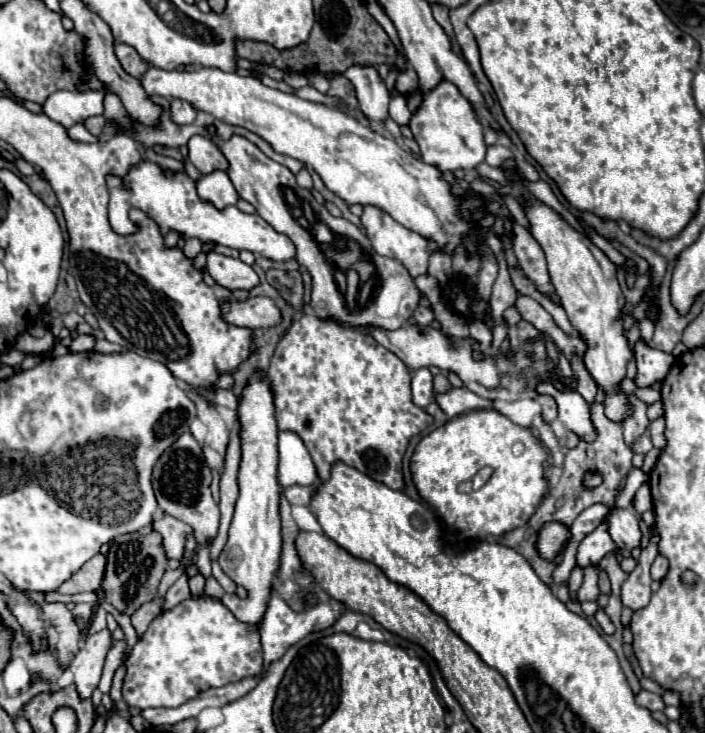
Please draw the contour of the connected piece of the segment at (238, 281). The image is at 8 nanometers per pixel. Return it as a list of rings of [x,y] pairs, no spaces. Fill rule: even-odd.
[[[216,251],[208,253],[208,273],[214,277],[214,281],[218,285],[222,285],[230,291],[234,291],[234,289],[250,291],[260,285],[260,279],[250,265],[242,263],[240,259],[220,255]]]

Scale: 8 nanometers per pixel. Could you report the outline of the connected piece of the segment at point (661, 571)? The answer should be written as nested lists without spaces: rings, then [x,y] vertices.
[[[658,555],[658,557],[654,559],[652,567],[650,567],[650,575],[652,575],[654,581],[660,581],[660,579],[664,579],[666,573],[668,573],[668,561],[666,561],[666,557]]]

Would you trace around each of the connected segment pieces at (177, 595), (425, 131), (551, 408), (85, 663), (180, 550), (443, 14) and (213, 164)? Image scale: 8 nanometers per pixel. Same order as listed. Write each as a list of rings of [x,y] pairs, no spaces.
[[[186,571],[178,577],[178,581],[168,589],[168,593],[166,593],[166,603],[164,603],[164,609],[172,609],[172,607],[176,607],[180,601],[184,601],[184,599],[190,599],[192,597],[192,593],[190,593],[190,589],[188,589],[188,575],[186,575]]]
[[[440,81],[434,89],[422,91],[422,103],[410,117],[410,131],[414,141],[420,147],[420,155],[424,163],[436,165],[442,171],[456,171],[456,169],[474,169],[484,161],[486,143],[482,135],[482,123],[474,113],[470,101],[458,91],[458,87],[450,81]]]
[[[538,395],[536,401],[542,405],[542,418],[546,423],[551,424],[558,414],[558,407],[555,399],[549,395]]]
[[[102,629],[94,635],[88,635],[84,647],[76,653],[74,661],[70,663],[70,671],[74,673],[74,683],[78,687],[80,697],[90,697],[92,691],[98,687],[106,653],[112,645],[112,635],[108,629]]]
[[[166,515],[160,521],[154,521],[154,529],[164,537],[164,549],[170,559],[182,559],[184,557],[184,545],[186,537],[192,533],[190,525],[178,521],[176,517]]]
[[[432,5],[432,11],[434,11],[434,19],[438,21],[438,25],[446,31],[446,35],[454,41],[454,29],[450,25],[450,19],[448,19],[448,9],[446,7],[440,7],[440,5]]]
[[[196,135],[188,141],[188,159],[190,163],[202,171],[202,175],[208,175],[212,171],[226,171],[226,157],[222,157],[222,151],[218,149],[216,141],[210,137]]]

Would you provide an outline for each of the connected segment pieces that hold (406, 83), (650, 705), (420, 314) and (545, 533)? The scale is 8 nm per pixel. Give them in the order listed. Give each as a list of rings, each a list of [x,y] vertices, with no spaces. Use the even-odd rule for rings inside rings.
[[[408,67],[406,71],[402,71],[402,73],[398,75],[398,79],[396,79],[396,91],[398,91],[400,95],[410,95],[410,93],[414,93],[418,87],[420,87],[420,85],[418,85],[418,75],[416,75],[416,71],[414,71],[412,67]]]
[[[640,691],[636,695],[636,703],[642,705],[642,707],[646,707],[648,711],[662,711],[664,709],[662,697],[656,695],[656,693],[650,693],[650,691]]]
[[[418,305],[418,309],[414,311],[414,319],[416,319],[420,325],[430,325],[430,323],[434,321],[434,313],[430,311],[430,307]]]
[[[558,521],[544,523],[542,529],[538,531],[536,551],[542,559],[554,561],[554,557],[558,557],[558,553],[562,553],[566,549],[566,543],[570,539],[572,539],[570,529],[562,529],[562,525],[558,525]]]

